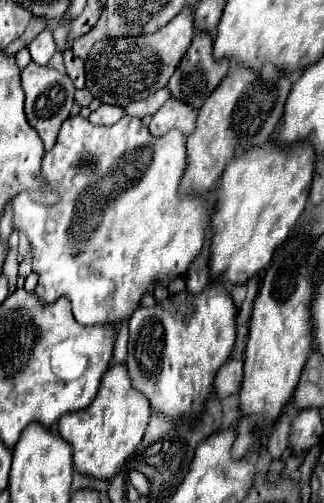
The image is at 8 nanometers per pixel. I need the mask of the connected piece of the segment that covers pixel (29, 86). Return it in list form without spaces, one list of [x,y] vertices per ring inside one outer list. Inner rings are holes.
[[[30,62],[22,70],[22,88],[26,92],[26,108],[24,110],[26,110],[28,124],[38,132],[40,140],[44,142],[44,152],[50,152],[56,142],[60,124],[68,118],[70,108],[74,104],[74,84],[66,74],[62,74],[50,66],[38,66],[38,64]]]

